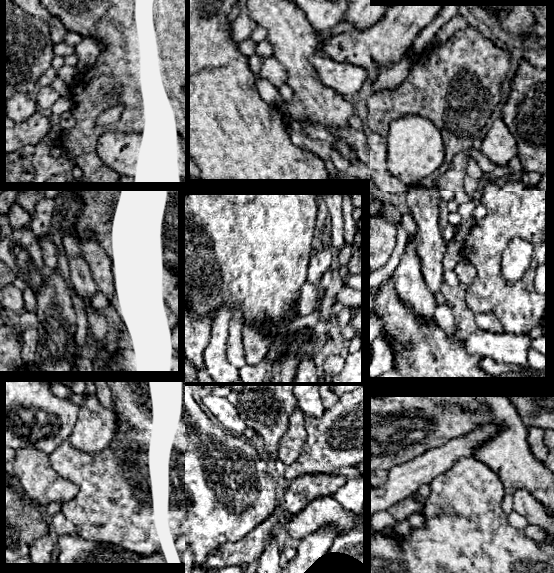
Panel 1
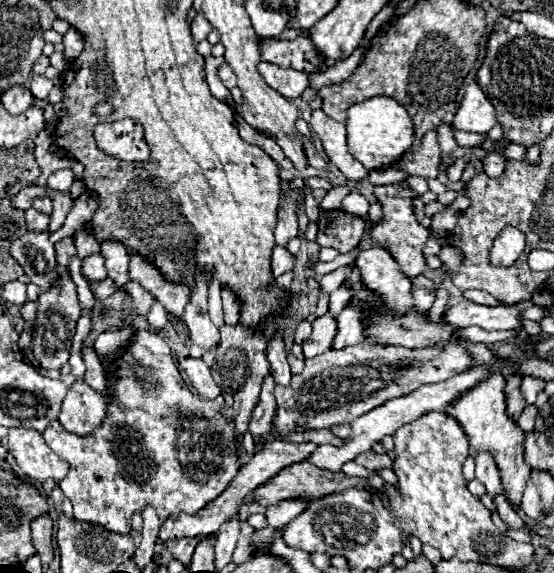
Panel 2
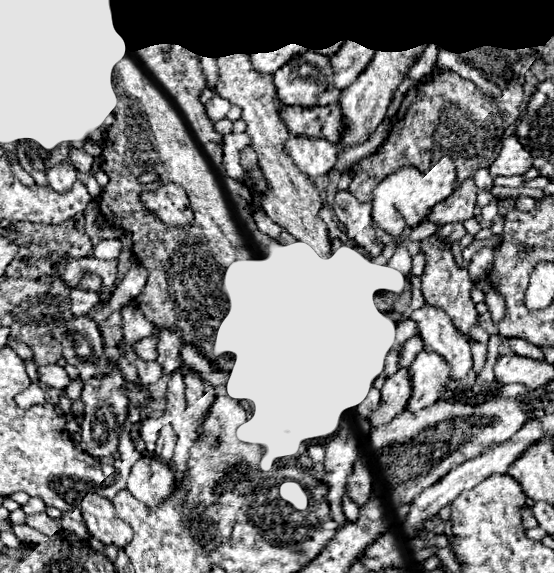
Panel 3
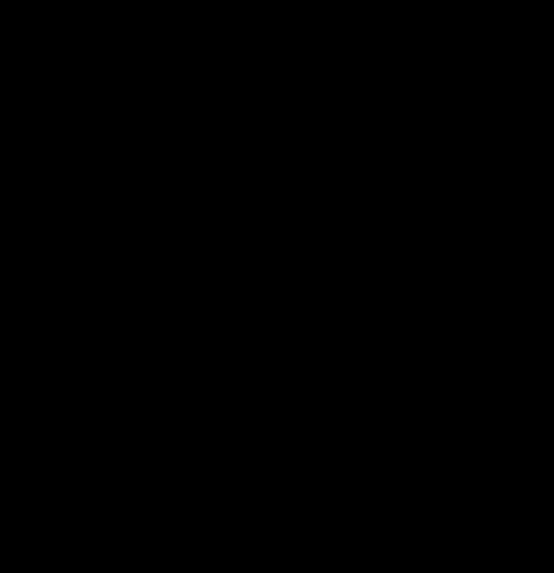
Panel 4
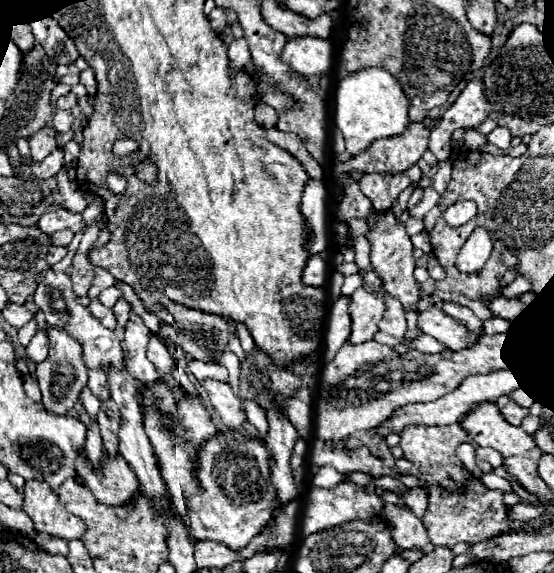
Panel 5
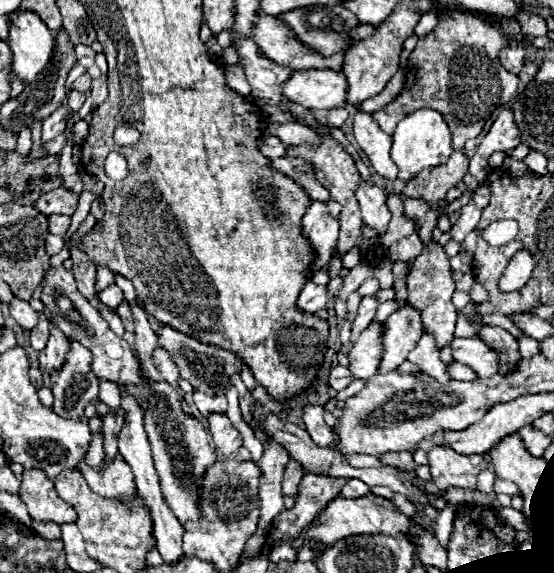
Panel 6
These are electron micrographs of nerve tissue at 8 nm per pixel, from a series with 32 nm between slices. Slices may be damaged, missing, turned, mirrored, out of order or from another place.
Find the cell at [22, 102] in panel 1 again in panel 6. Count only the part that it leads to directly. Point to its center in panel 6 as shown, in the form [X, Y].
[56, 124]

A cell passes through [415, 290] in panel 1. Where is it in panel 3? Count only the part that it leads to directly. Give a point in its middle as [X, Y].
[439, 334]

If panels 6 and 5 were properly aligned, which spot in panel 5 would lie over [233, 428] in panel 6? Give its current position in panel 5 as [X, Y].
[236, 402]

